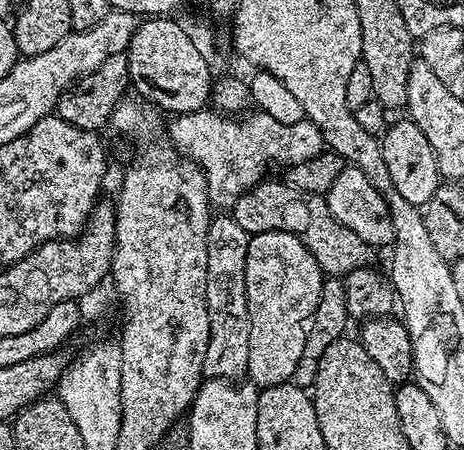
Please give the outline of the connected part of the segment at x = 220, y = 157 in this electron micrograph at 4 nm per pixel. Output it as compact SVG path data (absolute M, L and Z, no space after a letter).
M206 107L197 113L178 113L169 125L167 141L185 160L192 162L205 176L205 186L209 192L210 206L225 211L232 207L251 187L255 187L266 176L272 165L288 167L307 163L307 159L315 159L326 152L327 146L319 127L309 120L299 123L279 123L271 119L271 115L260 111L249 111L244 115L226 115Z

